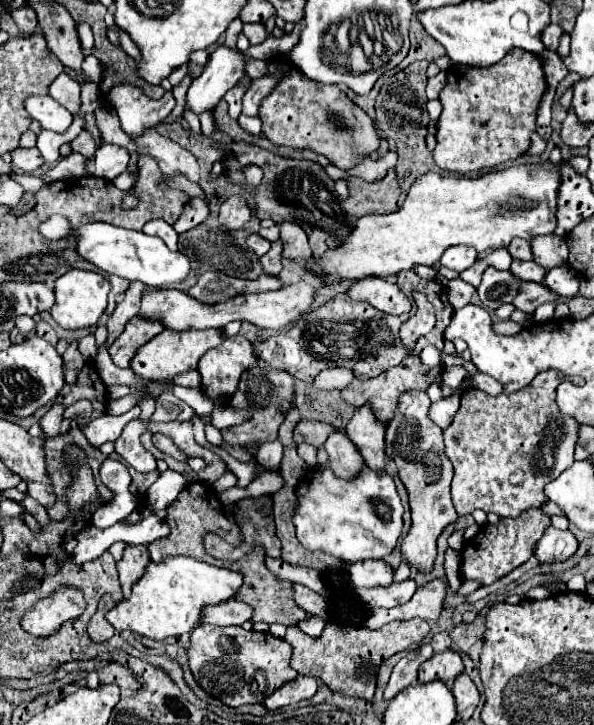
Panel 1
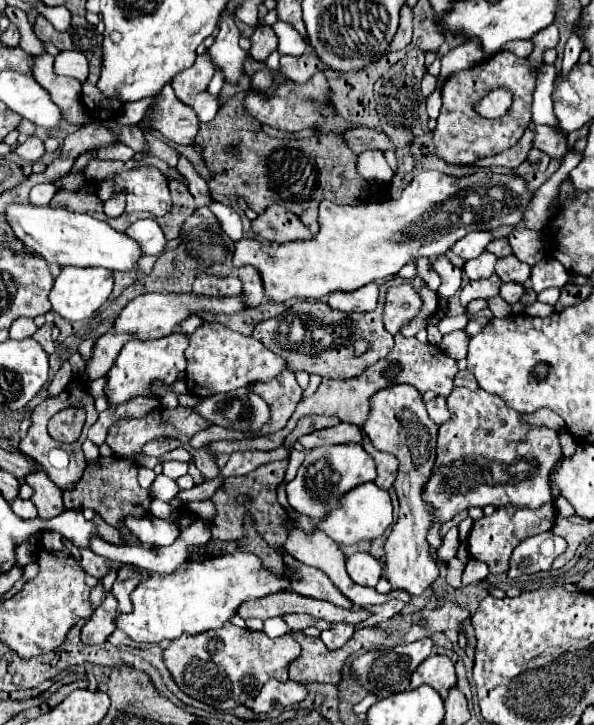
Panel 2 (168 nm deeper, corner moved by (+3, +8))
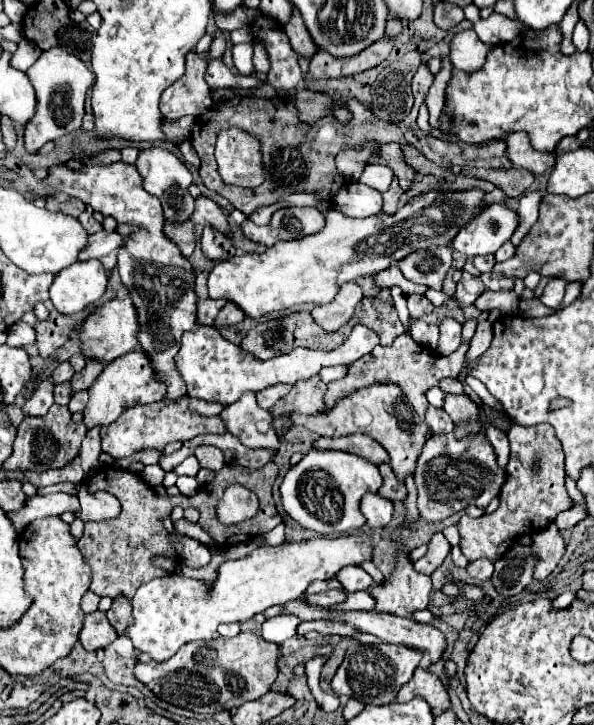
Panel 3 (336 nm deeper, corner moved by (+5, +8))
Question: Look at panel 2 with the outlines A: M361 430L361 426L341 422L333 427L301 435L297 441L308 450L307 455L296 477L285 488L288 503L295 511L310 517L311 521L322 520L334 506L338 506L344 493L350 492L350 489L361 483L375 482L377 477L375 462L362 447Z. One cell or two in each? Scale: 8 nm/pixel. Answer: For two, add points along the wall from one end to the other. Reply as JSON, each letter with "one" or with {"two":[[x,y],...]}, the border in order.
{"A":{"two":[[360,444],[358,442],[330,443],[318,445],[308,450]]}}

